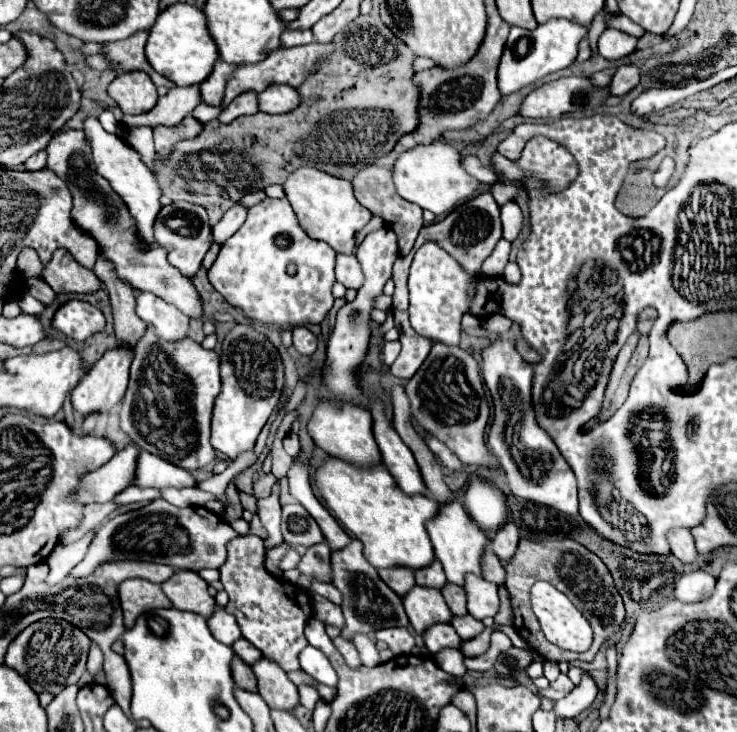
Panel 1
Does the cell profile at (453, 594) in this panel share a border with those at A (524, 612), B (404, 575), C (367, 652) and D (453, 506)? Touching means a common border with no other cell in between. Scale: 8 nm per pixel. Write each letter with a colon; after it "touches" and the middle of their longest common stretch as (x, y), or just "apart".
A: apart
B: apart
C: apart
D: touches (455, 583)

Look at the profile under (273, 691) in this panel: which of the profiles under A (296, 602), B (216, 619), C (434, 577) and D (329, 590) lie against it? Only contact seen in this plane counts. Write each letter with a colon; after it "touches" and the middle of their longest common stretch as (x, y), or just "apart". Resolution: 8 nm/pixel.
A: touches (276, 662)
B: apart
C: apart
D: apart

